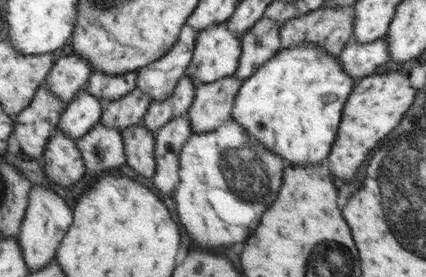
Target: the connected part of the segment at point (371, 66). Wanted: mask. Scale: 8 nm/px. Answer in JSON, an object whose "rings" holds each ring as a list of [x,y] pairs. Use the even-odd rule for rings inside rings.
{"rings":[[[387,36],[372,43],[358,43],[352,39],[338,55],[346,71],[354,77],[363,78],[376,74],[376,69],[390,61]]]}

